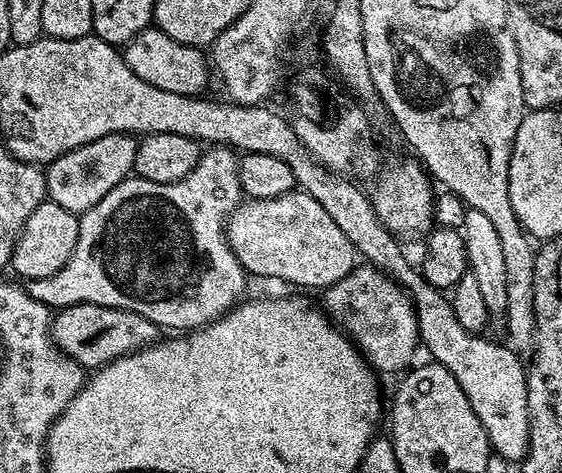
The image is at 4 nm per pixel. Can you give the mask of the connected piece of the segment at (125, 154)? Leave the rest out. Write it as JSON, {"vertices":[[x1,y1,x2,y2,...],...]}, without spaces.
{"vertices":[[115,133,102,135,102,139,94,139,94,143,86,143,58,159,49,161,44,178,48,188,47,200,58,203,58,207,66,207,66,211,77,215,94,207,118,183,122,183,134,170,134,155,138,141,131,133]]}

